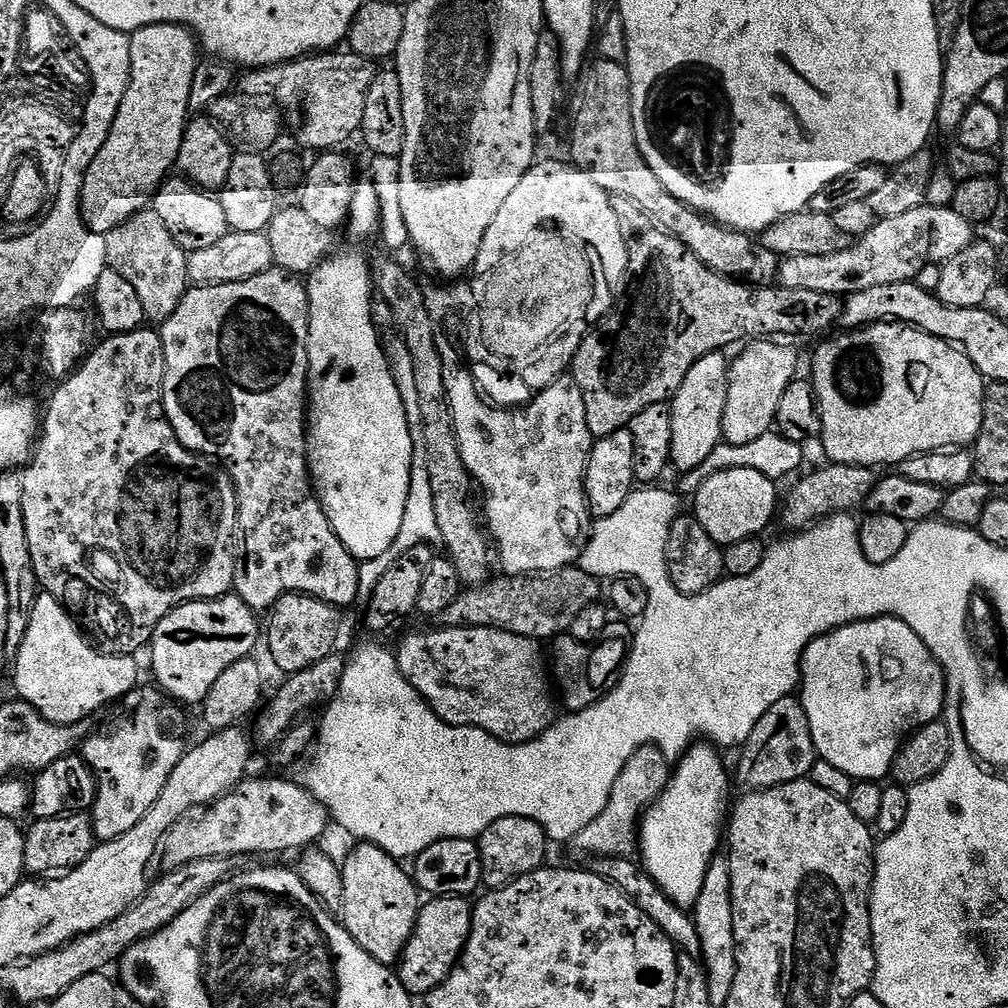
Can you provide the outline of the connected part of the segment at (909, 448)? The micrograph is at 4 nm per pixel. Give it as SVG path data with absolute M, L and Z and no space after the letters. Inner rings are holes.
M885 322L882 324L869 324L866 328L841 331L841 336L829 335L816 348L812 356L812 376L810 383L816 392L816 401L820 403L822 414L822 434L820 440L824 444L824 452L827 458L834 464L861 464L863 468L875 469L876 464L892 464L899 466L906 458L910 458L915 452L939 452L941 450L960 450L965 446L975 445L982 418L984 417L984 390L986 381L980 371L970 362L965 352L960 351L954 344L947 344L944 340L934 338L917 328L909 328L906 324Z

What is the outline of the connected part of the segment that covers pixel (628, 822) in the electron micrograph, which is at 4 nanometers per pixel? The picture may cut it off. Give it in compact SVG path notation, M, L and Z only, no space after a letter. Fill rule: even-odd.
M655 744L642 746L630 758L630 762L626 762L622 774L618 774L618 782L614 782L610 790L606 810L602 810L602 814L598 814L598 818L594 818L594 822L590 822L586 830L582 830L582 834L572 839L571 847L576 847L580 852L588 852L589 857L631 857L638 848L640 822L644 819L644 813L664 793L673 771L673 765L664 757L660 748Z

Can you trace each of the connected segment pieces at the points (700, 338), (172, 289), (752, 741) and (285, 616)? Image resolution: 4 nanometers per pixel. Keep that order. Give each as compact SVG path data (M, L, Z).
M656 226L651 227L646 229L641 236L631 237L628 240L628 251L630 253L630 279L626 284L626 292L628 288L628 305L625 308L617 307L615 310L608 312L603 317L602 323L596 328L598 329L597 332L589 331L587 333L589 336L584 341L580 340L577 343L577 352L570 365L570 374L576 379L578 386L582 389L582 398L586 402L586 422L593 438L599 438L606 434L614 434L618 430L629 427L633 418L638 414L642 414L642 410L646 410L646 406L669 403L672 397L676 395L678 386L682 386L682 381L686 379L686 373L689 372L690 366L694 366L694 362L698 362L698 358L706 358L706 354L727 349L727 344L732 344L735 340L744 340L740 342L755 342L761 338L792 338L788 336L821 335L820 337L823 337L829 331L827 328L832 323L835 325L840 319L842 304L837 297L827 296L826 294L814 294L814 290L786 290L779 286L760 288L764 286L753 286L751 283L741 282L736 278L722 276L701 262L671 232L665 232Z
M151 206L135 212L126 222L122 222L122 226L114 226L114 230L107 232L103 238L106 242L108 267L122 274L122 278L134 286L145 317L153 325L163 324L188 293L188 253L182 250L182 246L178 246L178 242L174 242L170 230L166 230L162 218L158 218Z
M795 695L782 698L782 702L774 702L774 706L770 706L770 710L759 717L758 726L754 726L754 734L750 734L739 753L741 756L740 765L736 768L737 774L752 790L773 788L786 782L805 779L815 769L818 757L814 738L810 734L810 722L800 699Z
M291 592L284 596L271 609L272 621L266 624L266 644L272 660L284 671L284 674L301 672L313 668L322 658L337 651L336 643L340 640L341 609L327 604L313 596L303 596L300 592Z

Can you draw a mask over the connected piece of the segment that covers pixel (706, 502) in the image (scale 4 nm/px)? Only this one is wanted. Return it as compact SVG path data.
M736 468L714 473L694 495L696 521L721 546L742 542L751 536L759 537L764 534L760 532L767 530L772 515L775 512L777 515L776 488L777 481L754 469Z

